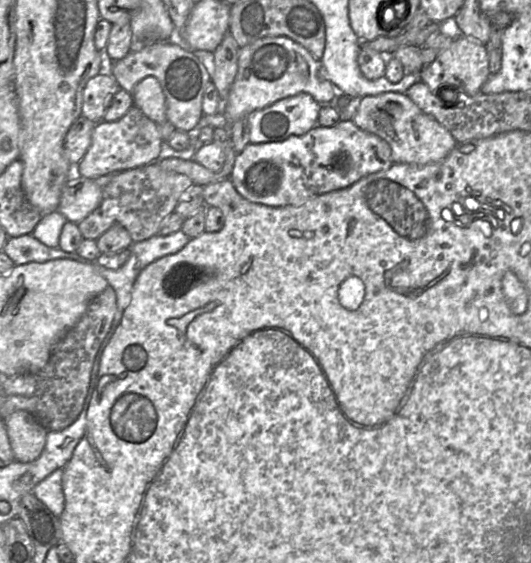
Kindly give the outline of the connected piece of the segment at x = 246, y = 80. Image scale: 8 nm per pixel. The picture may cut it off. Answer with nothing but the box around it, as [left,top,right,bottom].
[222,37,339,123]

